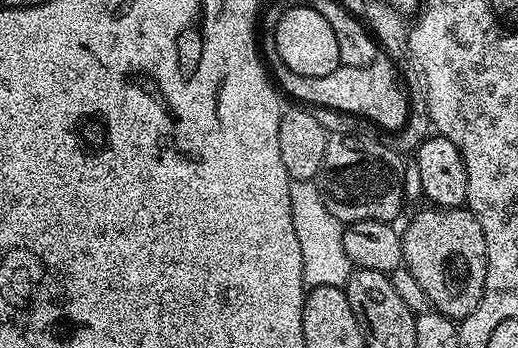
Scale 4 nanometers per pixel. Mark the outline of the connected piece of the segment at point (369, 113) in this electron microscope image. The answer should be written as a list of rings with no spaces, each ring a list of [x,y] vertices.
[[[267,37],[267,40],[262,40],[261,54],[278,90],[288,100],[295,99],[291,101],[296,104],[306,105],[308,108],[328,107],[331,110],[344,111],[360,120],[368,119],[387,131],[399,131],[407,123],[409,91],[398,66],[386,57],[376,58],[375,62],[364,67],[340,65],[333,69],[333,73],[325,73],[325,77],[301,77],[301,73],[293,73],[293,69],[289,69],[289,65],[281,61],[281,53],[277,53],[274,38]]]

